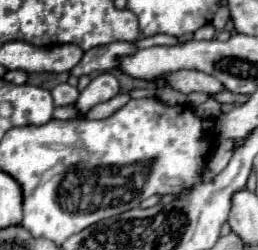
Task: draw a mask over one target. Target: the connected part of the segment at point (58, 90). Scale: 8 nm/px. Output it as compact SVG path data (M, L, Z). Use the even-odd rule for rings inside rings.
M60 83L52 89L52 97L54 97L54 105L56 107L64 107L64 105L72 105L78 99L78 89L68 85L68 83Z

